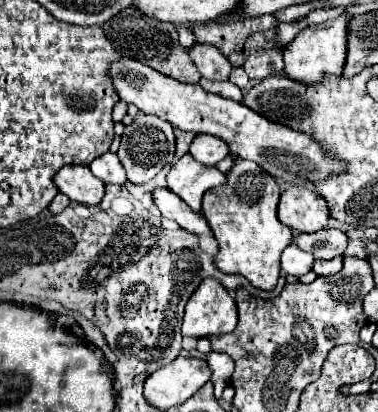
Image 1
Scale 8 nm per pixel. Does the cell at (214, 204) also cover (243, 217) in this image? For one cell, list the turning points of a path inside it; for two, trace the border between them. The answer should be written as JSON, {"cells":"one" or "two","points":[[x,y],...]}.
{"cells":"one","points":[[231,208]]}

